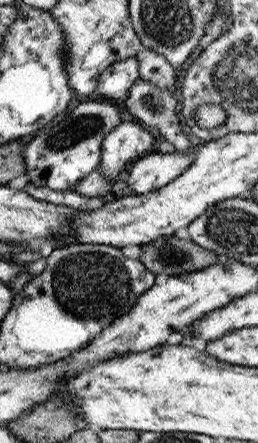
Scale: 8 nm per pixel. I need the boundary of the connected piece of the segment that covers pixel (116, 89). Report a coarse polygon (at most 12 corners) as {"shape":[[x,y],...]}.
{"shape":[[135,55],[106,67],[95,91],[124,99],[138,78]]}

